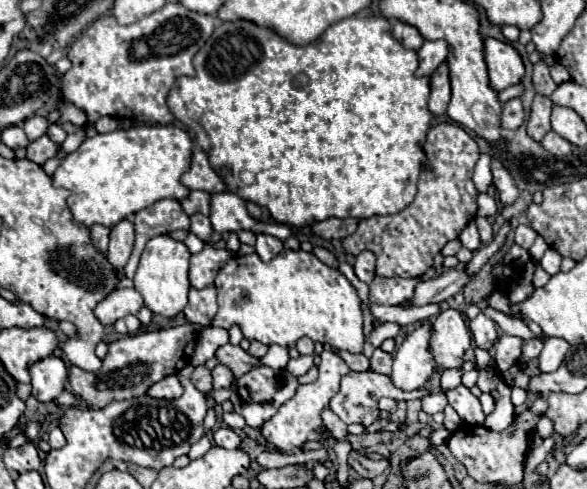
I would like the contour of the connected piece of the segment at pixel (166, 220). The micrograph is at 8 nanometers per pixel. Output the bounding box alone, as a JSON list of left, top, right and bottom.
[123,199,189,279]

